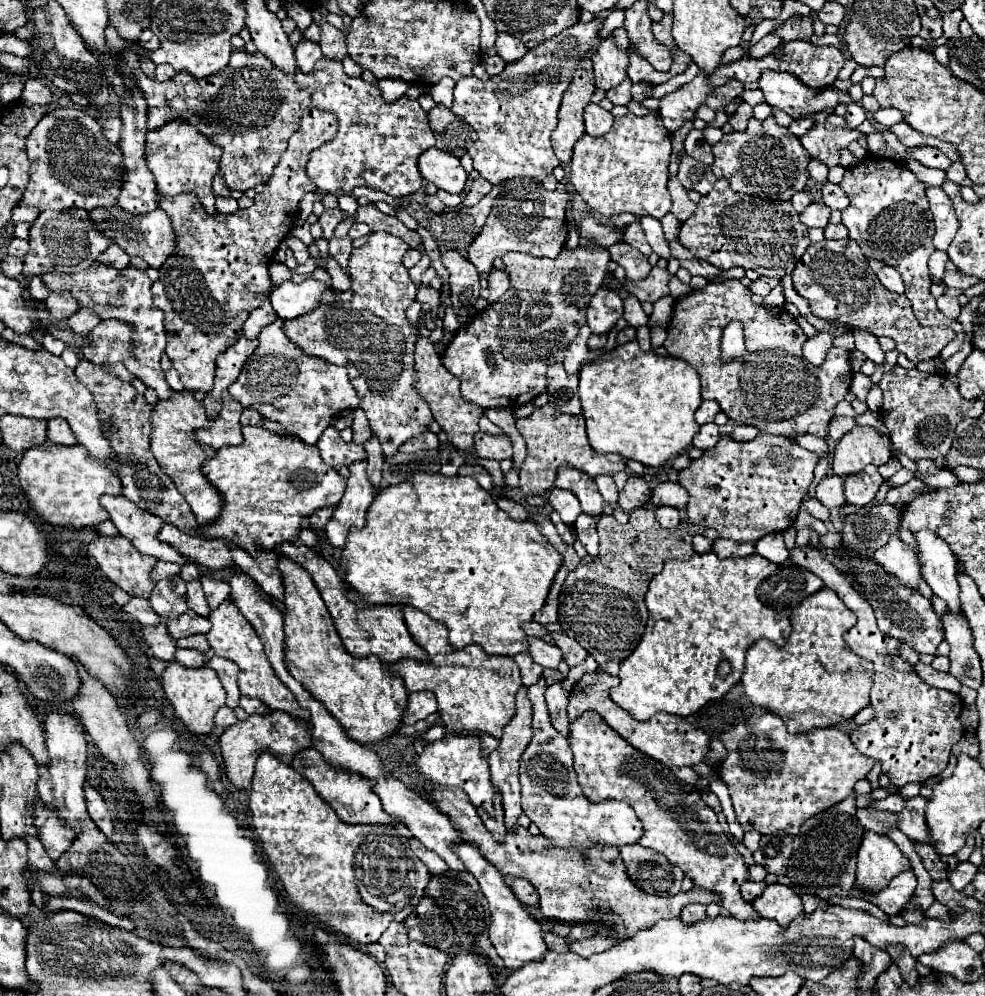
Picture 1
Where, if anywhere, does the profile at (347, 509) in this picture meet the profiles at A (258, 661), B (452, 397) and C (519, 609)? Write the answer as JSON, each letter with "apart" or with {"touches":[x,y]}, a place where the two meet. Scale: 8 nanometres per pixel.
{"A":"apart","B":"apart","C":{"touches":[364,522]}}

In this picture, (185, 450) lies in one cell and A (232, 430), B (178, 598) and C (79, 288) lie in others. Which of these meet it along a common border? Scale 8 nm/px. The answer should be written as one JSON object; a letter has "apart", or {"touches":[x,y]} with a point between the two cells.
{"A":{"touches":[199,441]},"B":"apart","C":{"touches":[168,398]}}

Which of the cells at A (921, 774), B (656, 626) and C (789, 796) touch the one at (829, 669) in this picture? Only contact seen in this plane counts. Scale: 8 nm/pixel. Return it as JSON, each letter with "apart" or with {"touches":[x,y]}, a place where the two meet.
{"A":{"touches":[848,644]},"B":{"touches":[771,641]},"C":{"touches":[788,730]}}

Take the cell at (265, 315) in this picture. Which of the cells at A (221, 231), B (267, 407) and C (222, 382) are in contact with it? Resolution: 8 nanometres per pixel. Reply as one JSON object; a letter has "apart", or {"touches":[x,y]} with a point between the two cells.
{"A":{"touches":[251,313]},"B":{"touches":[265,327]},"C":{"touches":[248,337]}}

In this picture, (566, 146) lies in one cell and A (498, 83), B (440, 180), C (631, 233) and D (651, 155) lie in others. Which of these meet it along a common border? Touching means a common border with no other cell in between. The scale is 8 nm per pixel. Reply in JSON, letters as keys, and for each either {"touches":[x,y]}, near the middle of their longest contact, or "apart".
{"A":{"touches":[557,118]},"B":"apart","C":"apart","D":{"touches":[573,147]}}

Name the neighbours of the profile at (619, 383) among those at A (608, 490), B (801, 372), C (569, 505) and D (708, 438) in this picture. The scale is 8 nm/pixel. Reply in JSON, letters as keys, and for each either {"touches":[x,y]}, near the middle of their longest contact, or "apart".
{"A":"apart","B":{"touches":[693,368]},"C":"apart","D":{"touches":[695,435]}}

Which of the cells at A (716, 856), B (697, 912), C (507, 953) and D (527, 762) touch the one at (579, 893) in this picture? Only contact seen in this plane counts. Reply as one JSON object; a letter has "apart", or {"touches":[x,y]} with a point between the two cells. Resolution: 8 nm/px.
{"A":{"touches":[710,890]},"B":{"touches":[691,903]},"C":{"touches":[485,857]},"D":{"touches":[576,847]}}

